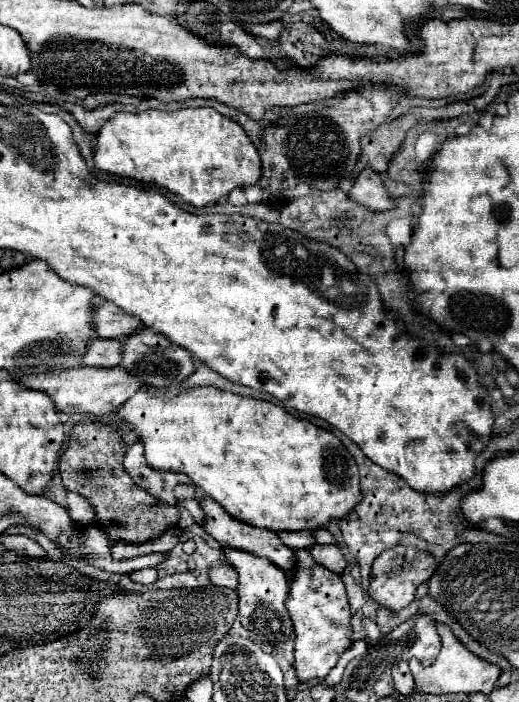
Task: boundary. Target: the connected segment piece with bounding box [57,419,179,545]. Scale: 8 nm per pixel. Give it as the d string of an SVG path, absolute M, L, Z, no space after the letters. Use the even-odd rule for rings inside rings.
M81 419L79 423L75 423L69 443L61 451L57 463L57 471L65 489L85 495L93 503L97 521L105 529L111 545L121 539L129 543L145 543L153 537L159 537L167 527L177 525L179 521L177 507L153 499L147 491L139 489L129 479L127 471L123 469L123 455L125 449L121 447L117 429L91 419ZM83 469L89 469L93 473L93 479L85 479Z

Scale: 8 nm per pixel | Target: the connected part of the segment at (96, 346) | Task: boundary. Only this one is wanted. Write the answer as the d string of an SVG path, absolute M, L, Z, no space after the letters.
M89 339L83 353L83 365L87 367L117 367L119 365L119 341L117 339Z

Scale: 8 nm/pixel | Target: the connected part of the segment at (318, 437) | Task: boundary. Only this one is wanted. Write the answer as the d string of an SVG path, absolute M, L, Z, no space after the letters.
M179 387L175 393L167 389L149 389L149 391L137 391L133 395L133 399L125 402L117 411L117 415L129 426L131 431L135 431L139 435L139 441L145 447L145 459L149 463L149 467L159 469L159 471L175 471L175 473L185 473L187 477L191 477L191 481L195 485L199 485L203 489L205 495L209 495L211 499L215 499L225 511L229 511L235 519L251 523L255 527L263 527L263 529L271 529L271 531L313 531L317 527L325 527L327 521L331 519L341 519L343 515L347 515L355 503L359 503L361 499L361 487L359 487L359 471L357 465L351 457L351 453L343 447L343 443L339 441L339 437L335 437L331 431L321 429L317 425L313 425L311 421L305 419L297 419L293 415L289 415L283 407L265 401L265 399L253 399L253 397L243 397L243 395L235 395L229 391L221 391L217 387Z

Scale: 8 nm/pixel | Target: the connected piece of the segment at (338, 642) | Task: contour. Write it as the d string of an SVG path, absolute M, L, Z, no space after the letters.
M305 549L297 551L297 571L291 579L287 611L295 629L295 671L301 683L323 679L337 665L339 657L353 645L351 641L351 611L345 585L339 575L315 563Z

